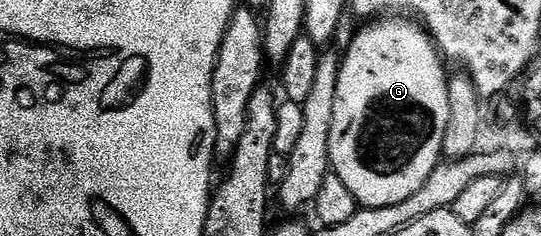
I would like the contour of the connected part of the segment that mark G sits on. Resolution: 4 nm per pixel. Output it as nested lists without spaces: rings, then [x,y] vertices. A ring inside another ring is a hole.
[[[379,18],[371,24],[368,28],[363,28],[351,40],[351,45],[347,48],[347,56],[342,57],[339,65],[339,81],[337,82],[337,102],[333,106],[333,130],[329,134],[329,154],[331,155],[331,168],[334,175],[341,178],[341,182],[345,182],[345,186],[349,186],[349,190],[353,190],[355,199],[359,201],[364,208],[376,208],[377,206],[393,206],[397,202],[405,202],[405,198],[409,198],[409,194],[417,194],[417,190],[421,190],[421,185],[425,183],[425,178],[429,178],[429,174],[433,174],[433,170],[439,163],[443,156],[443,143],[445,142],[445,126],[449,126],[449,90],[447,89],[447,81],[449,79],[449,72],[446,72],[445,61],[439,54],[438,48],[435,47],[434,41],[427,35],[426,31],[414,19],[411,18]]]

